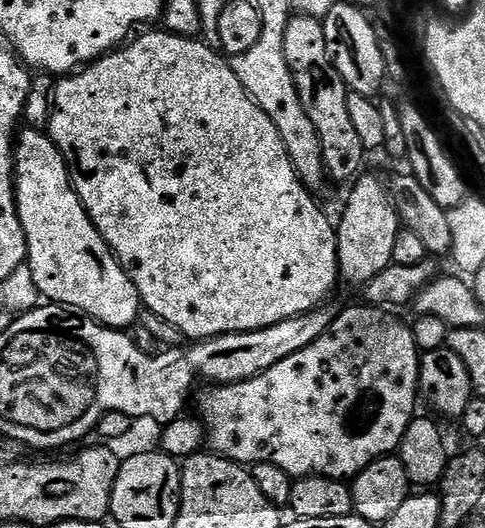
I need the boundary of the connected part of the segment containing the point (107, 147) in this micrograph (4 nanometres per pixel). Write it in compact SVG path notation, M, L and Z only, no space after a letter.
M163 29L138 35L127 45L113 49L92 60L83 69L61 78L64 80L52 95L52 116L48 119L46 131L66 161L76 196L82 201L105 245L132 278L141 304L177 327L184 337L192 341L213 339L215 335L233 335L235 331L257 331L321 306L340 279L336 227L316 204L317 196L298 177L286 153L286 145L282 145L282 137L278 137L278 129L274 129L274 121L270 121L267 113L252 100L250 93L246 93L231 62L223 59L207 42L199 38L178 37Z

